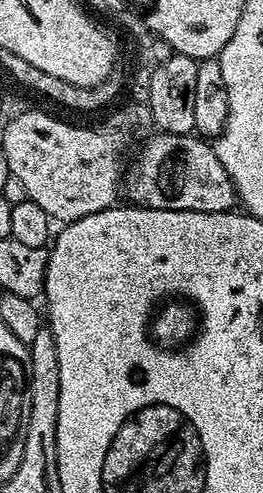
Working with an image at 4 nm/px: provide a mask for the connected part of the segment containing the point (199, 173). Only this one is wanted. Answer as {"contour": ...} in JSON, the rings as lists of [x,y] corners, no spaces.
{"contour":[[[156,131],[125,172],[125,196],[130,203],[157,210],[229,212],[236,207],[235,187],[214,147],[198,135],[174,136]]]}

